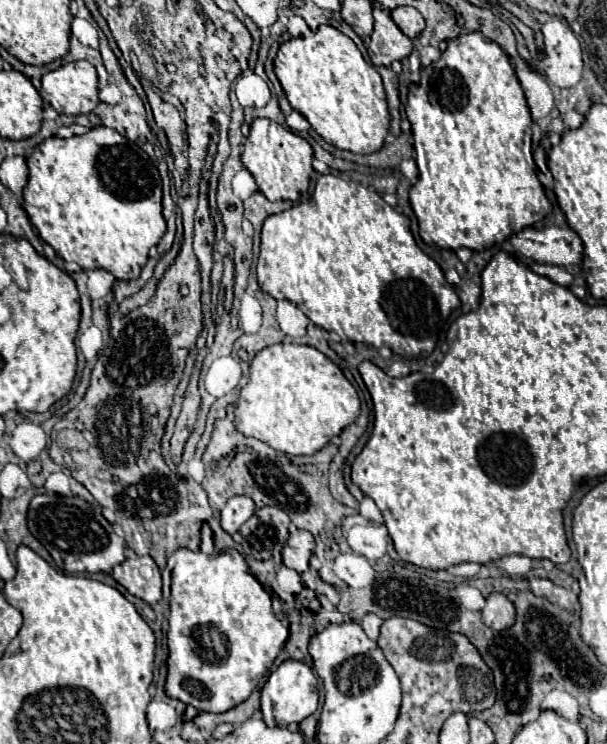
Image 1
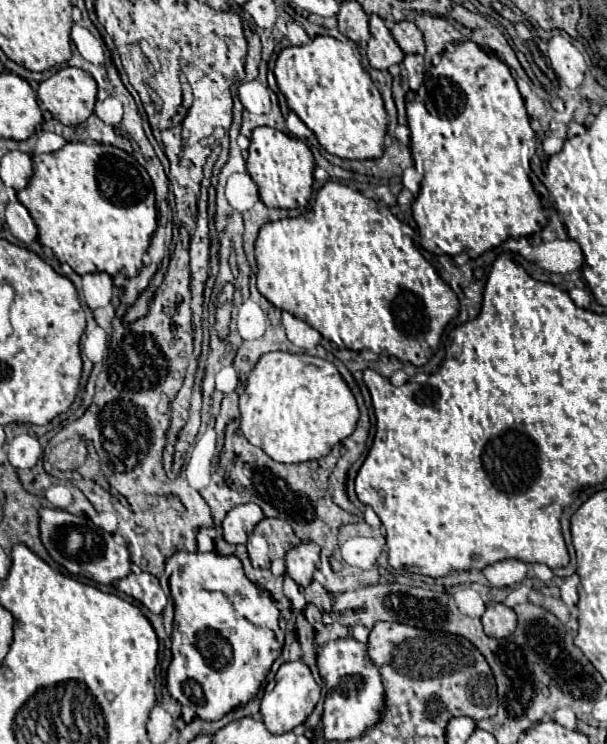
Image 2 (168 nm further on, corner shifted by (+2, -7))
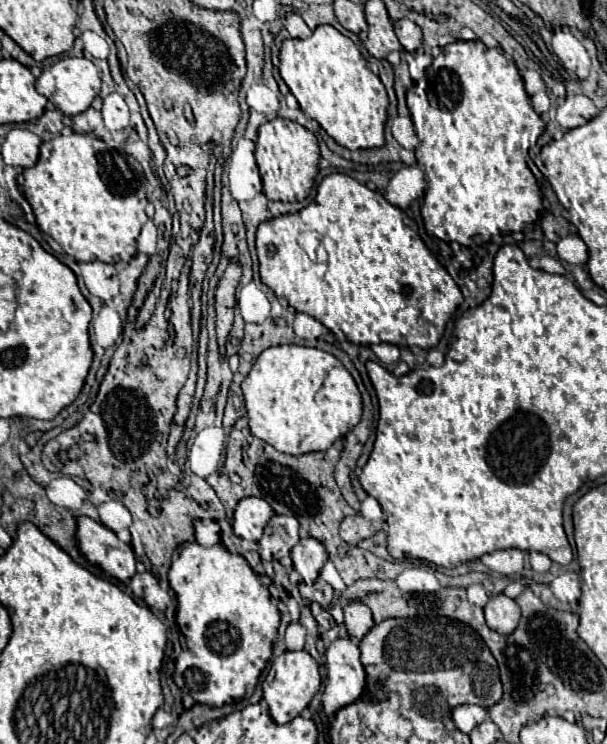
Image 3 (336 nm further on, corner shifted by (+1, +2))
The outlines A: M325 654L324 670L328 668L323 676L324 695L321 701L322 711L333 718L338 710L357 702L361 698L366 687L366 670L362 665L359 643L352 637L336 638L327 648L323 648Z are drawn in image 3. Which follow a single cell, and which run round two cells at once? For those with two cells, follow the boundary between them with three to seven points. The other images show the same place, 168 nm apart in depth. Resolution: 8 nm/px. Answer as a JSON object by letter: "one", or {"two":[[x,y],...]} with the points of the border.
{"A":"one"}

